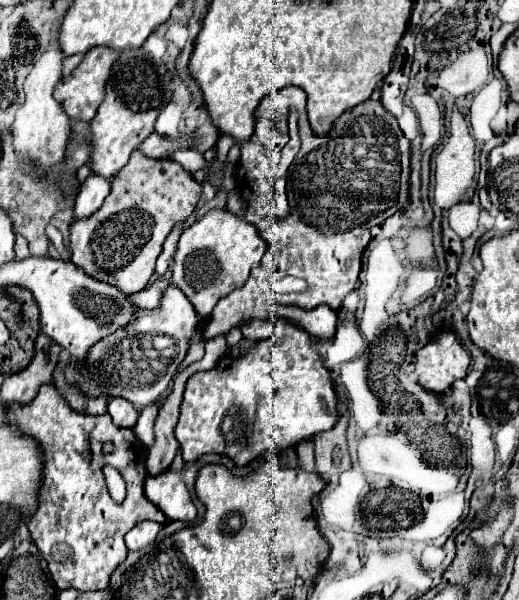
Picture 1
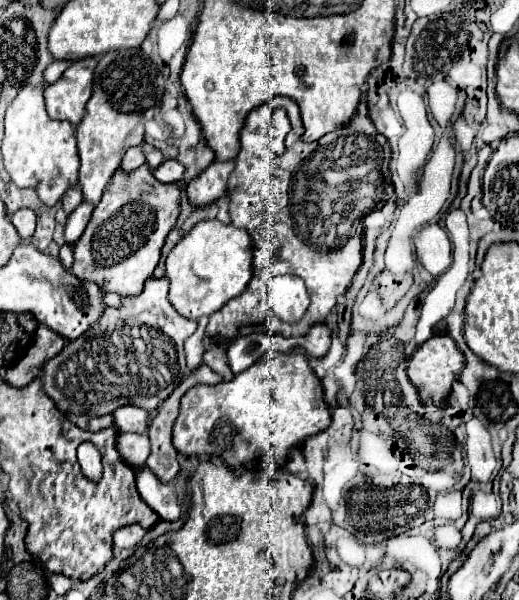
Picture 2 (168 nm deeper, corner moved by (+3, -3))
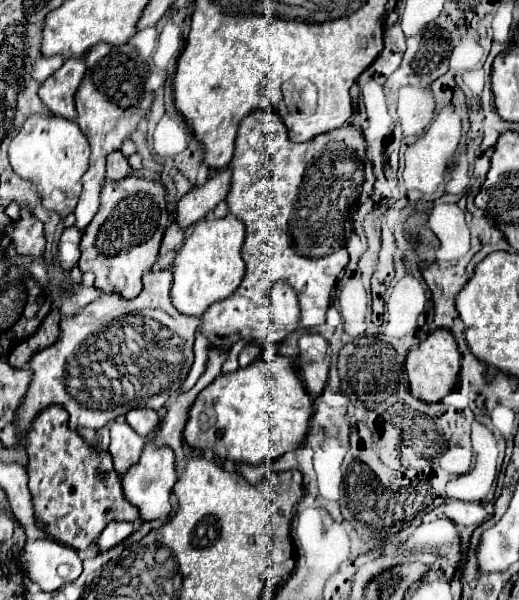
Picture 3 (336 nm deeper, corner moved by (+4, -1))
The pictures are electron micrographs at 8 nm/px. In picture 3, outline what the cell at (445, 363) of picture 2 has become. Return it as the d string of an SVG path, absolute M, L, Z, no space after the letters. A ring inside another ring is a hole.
M435 330L431 332L417 348L413 348L407 354L405 360L405 370L409 376L409 390L415 398L423 402L439 402L443 400L449 392L453 392L459 376L459 366L461 366L461 354L457 350L457 342L449 330Z

